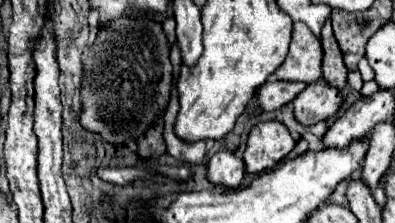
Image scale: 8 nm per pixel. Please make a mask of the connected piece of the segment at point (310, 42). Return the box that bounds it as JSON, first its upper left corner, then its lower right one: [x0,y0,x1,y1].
[276,22,322,84]

